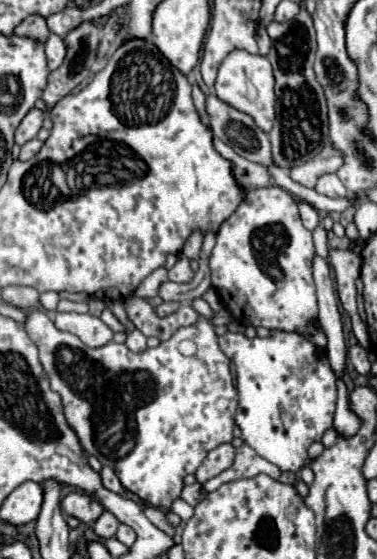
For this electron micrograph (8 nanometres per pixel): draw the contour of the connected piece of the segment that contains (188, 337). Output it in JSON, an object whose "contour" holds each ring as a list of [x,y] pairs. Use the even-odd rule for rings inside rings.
{"contour":[[[39,310],[27,314],[25,330],[39,350],[39,360],[51,388],[61,396],[65,418],[79,436],[85,452],[99,458],[103,464],[109,464],[121,484],[137,494],[145,504],[169,510],[173,500],[181,498],[185,486],[183,478],[197,472],[207,452],[233,440],[239,394],[233,384],[231,362],[219,350],[213,324],[207,318],[199,316],[193,326],[177,330],[157,348],[139,354],[117,342],[89,348],[75,334],[57,330],[51,318]]]}

